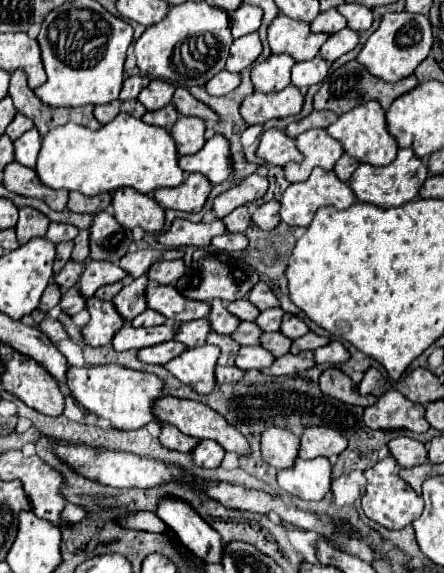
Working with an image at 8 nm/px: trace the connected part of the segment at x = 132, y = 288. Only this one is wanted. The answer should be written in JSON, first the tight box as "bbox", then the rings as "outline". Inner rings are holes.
{"bbox":[113,276,149,322],"outline":[[[147,276],[129,280],[125,288],[113,298],[113,304],[119,310],[119,314],[125,318],[125,322],[131,322],[137,314],[141,314],[147,308],[147,302],[143,298],[143,290],[147,288],[147,284],[149,284]]]}

